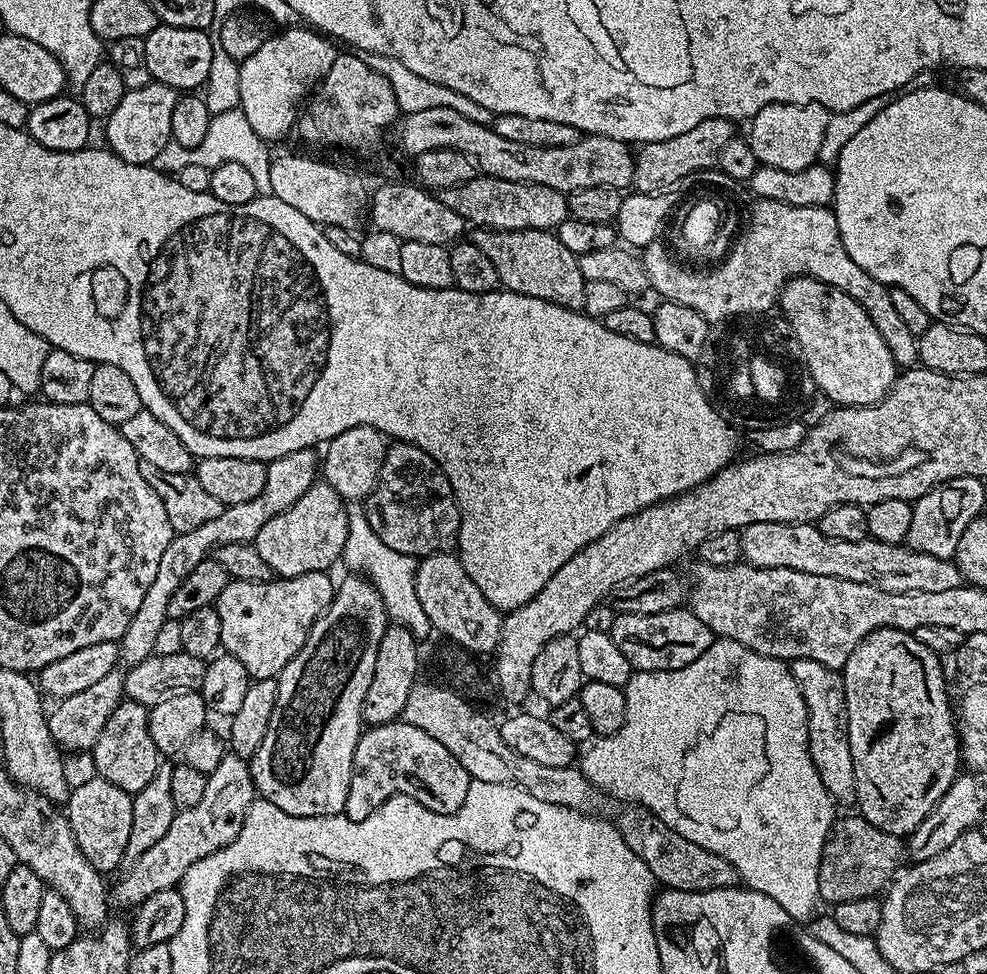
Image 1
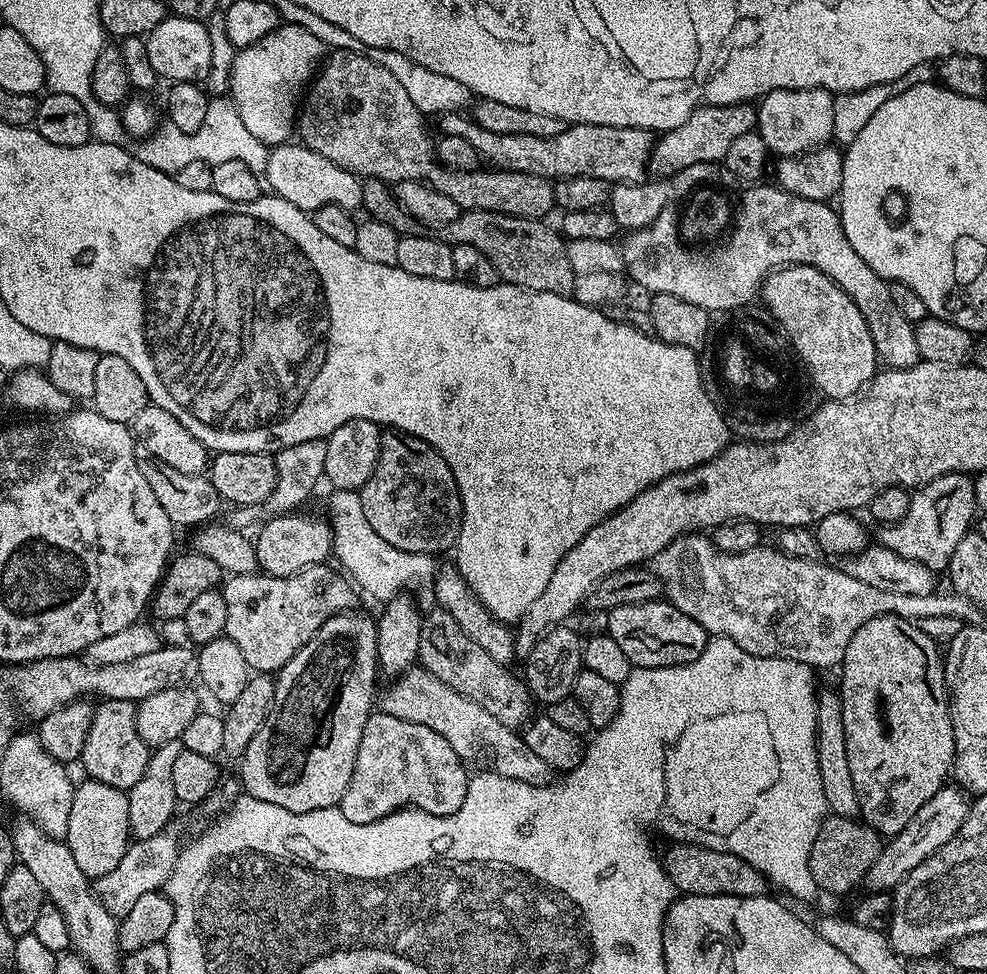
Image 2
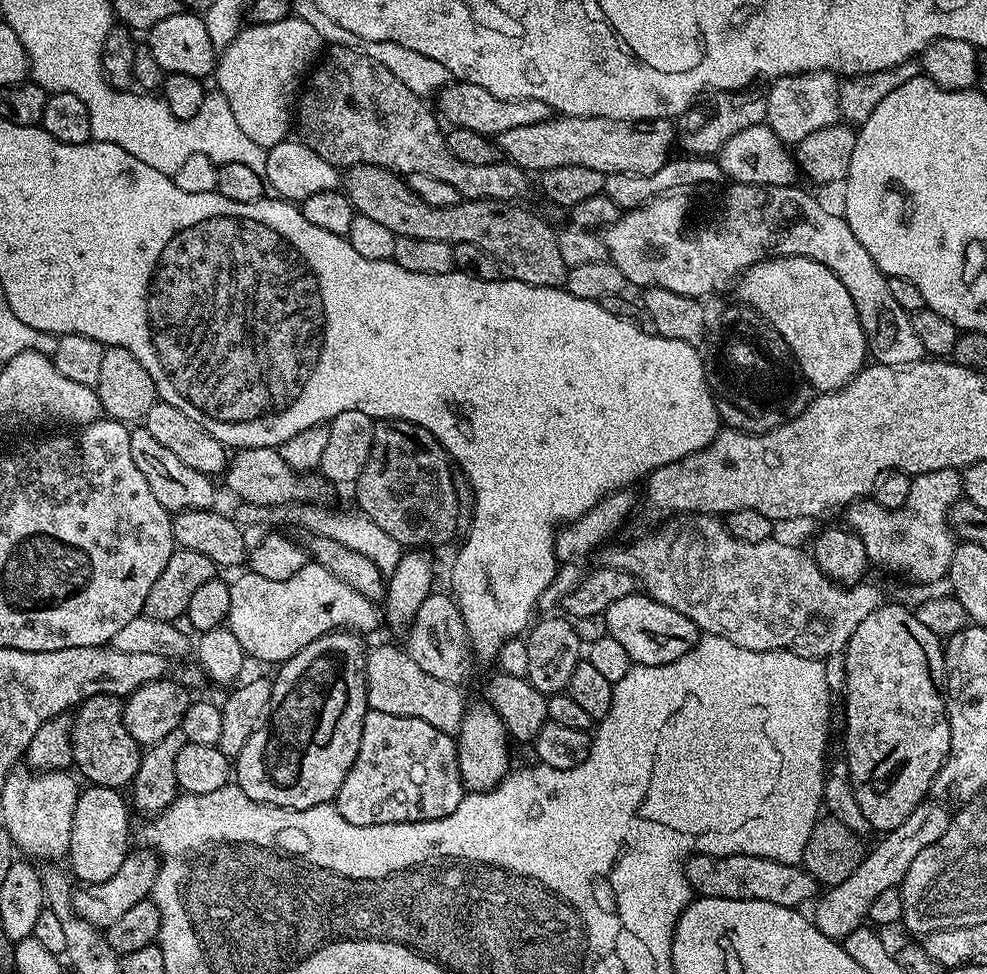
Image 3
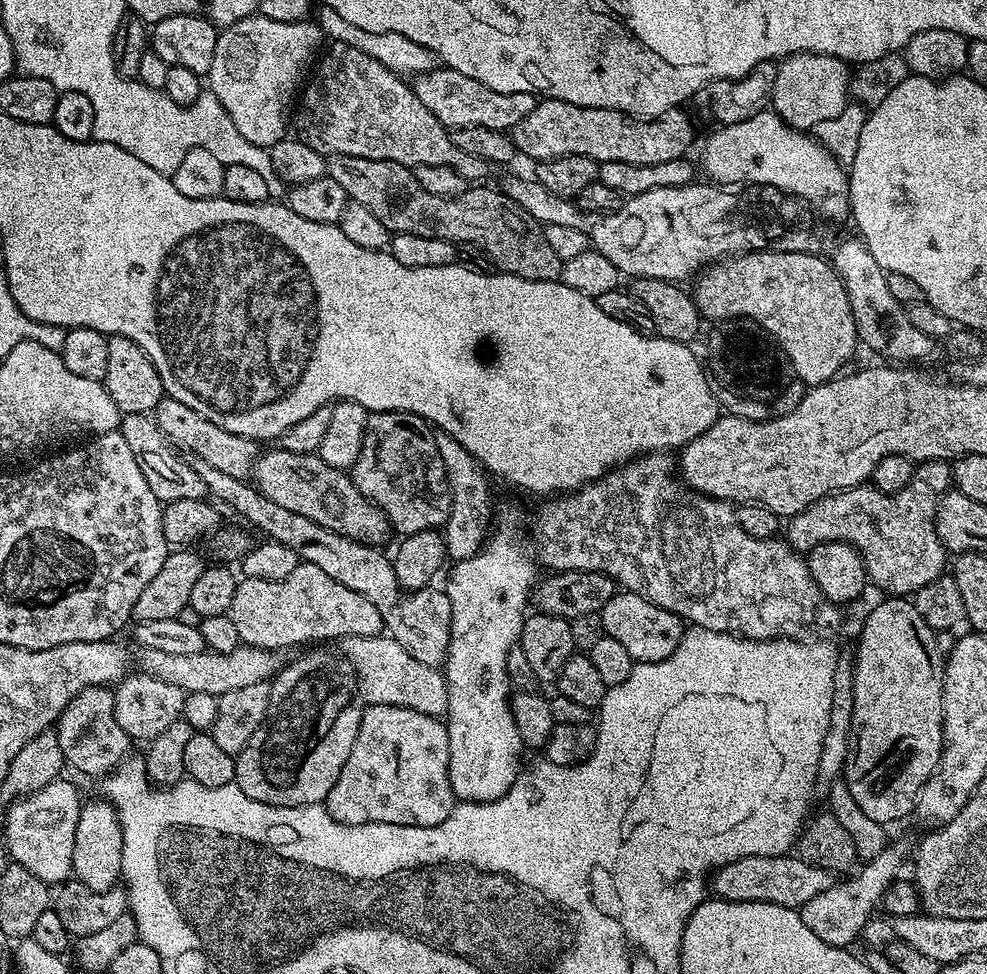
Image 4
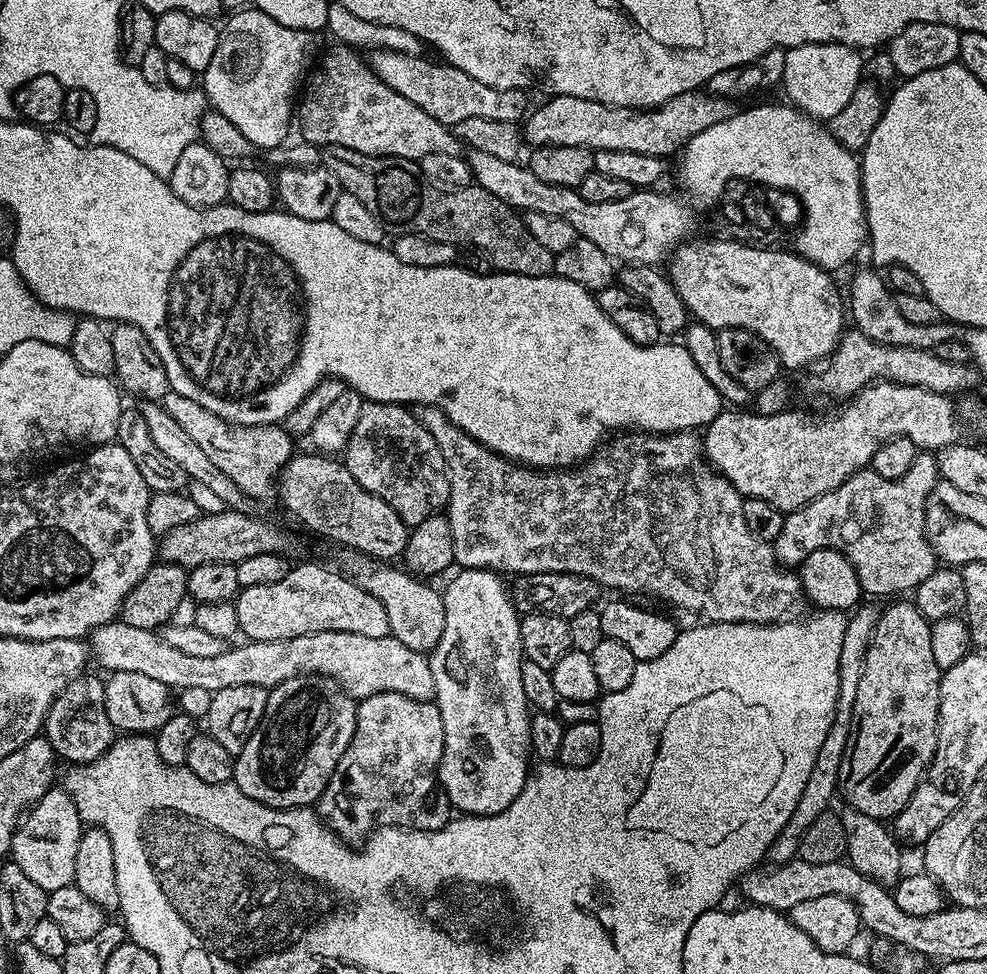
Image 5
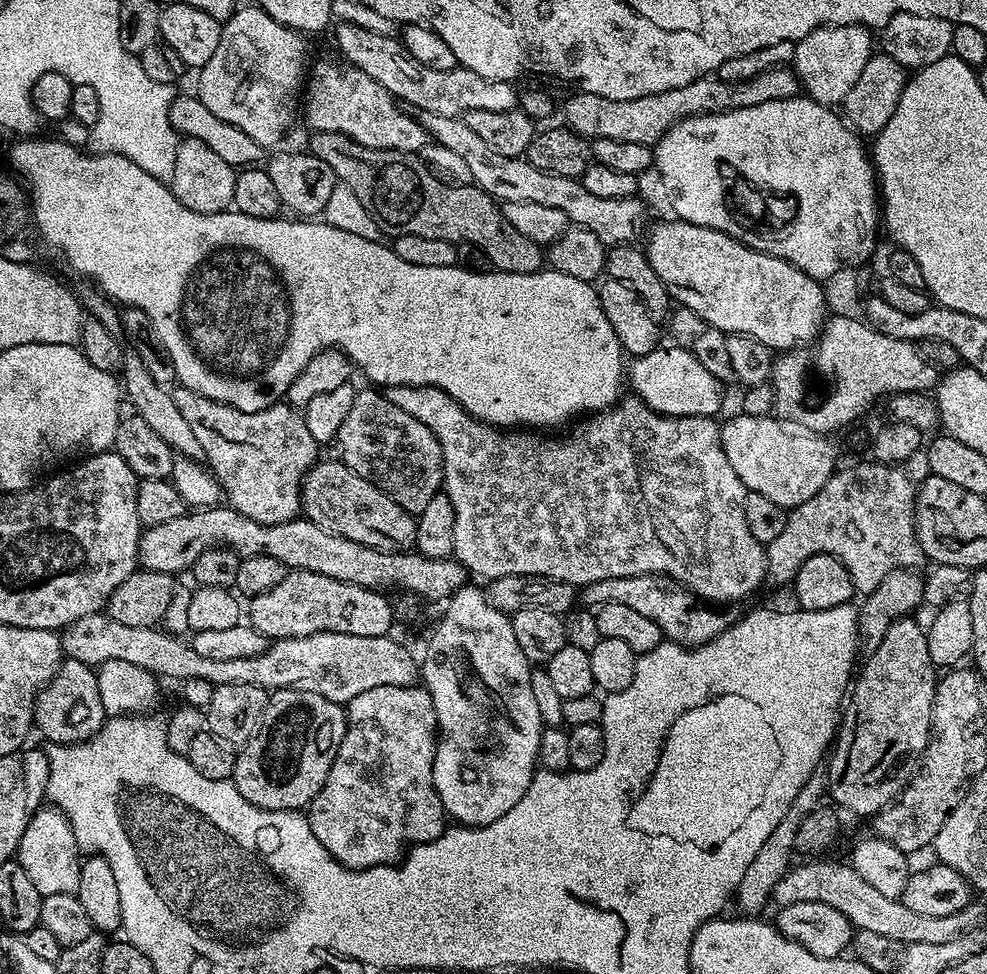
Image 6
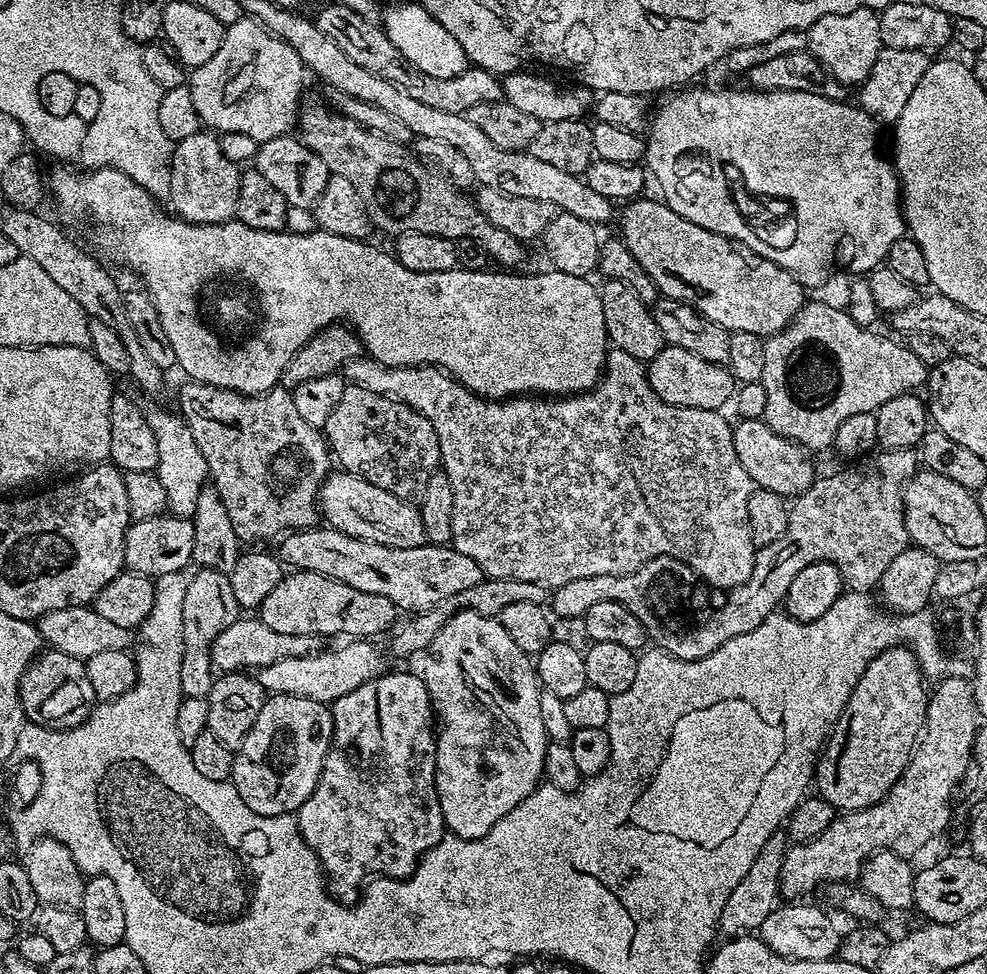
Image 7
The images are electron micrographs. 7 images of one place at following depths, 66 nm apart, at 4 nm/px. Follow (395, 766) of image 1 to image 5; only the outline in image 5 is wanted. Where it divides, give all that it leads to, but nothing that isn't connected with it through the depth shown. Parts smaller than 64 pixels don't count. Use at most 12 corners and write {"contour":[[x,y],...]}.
{"contour":[[383,692],[318,801],[345,842],[433,832],[442,714]]}

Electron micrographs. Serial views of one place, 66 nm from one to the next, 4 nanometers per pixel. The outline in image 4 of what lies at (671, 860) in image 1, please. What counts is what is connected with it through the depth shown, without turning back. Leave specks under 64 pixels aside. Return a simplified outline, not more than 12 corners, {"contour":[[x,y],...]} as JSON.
{"contour":[[796,854],[715,869],[721,900],[800,909],[838,883]]}

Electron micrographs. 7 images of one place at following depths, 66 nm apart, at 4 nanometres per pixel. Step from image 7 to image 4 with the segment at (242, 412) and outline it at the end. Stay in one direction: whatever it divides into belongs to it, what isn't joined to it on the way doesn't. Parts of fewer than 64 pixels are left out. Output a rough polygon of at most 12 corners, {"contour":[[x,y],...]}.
{"contour":[[166,394],[164,437],[236,479],[251,477],[257,441],[214,426]]}

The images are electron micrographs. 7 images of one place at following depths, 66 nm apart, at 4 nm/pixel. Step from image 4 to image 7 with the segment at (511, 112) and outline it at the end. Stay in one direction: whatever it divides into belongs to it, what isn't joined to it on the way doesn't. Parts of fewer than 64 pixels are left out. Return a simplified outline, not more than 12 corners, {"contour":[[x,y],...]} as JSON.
{"contour":[[328,4],[314,16],[358,66],[450,114],[504,94],[470,66],[433,78],[398,54],[377,21]]}

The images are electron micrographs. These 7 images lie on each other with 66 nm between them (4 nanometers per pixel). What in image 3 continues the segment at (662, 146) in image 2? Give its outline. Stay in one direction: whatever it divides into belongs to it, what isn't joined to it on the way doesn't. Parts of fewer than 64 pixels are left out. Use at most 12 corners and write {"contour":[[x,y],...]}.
{"contour":[[763,91],[709,92],[678,120],[681,153],[715,157],[765,123]]}

